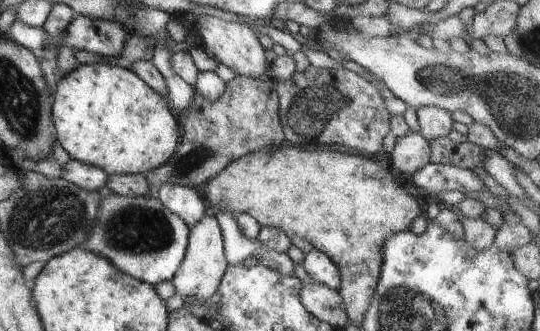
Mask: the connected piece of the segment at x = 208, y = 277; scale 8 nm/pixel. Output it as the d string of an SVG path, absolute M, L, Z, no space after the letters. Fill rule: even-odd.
M210 212L203 215L203 218L199 219L199 224L192 226L188 234L188 244L183 262L170 280L177 290L175 294L179 294L183 299L193 298L195 302L209 301L211 296L217 292L228 265L220 224Z

